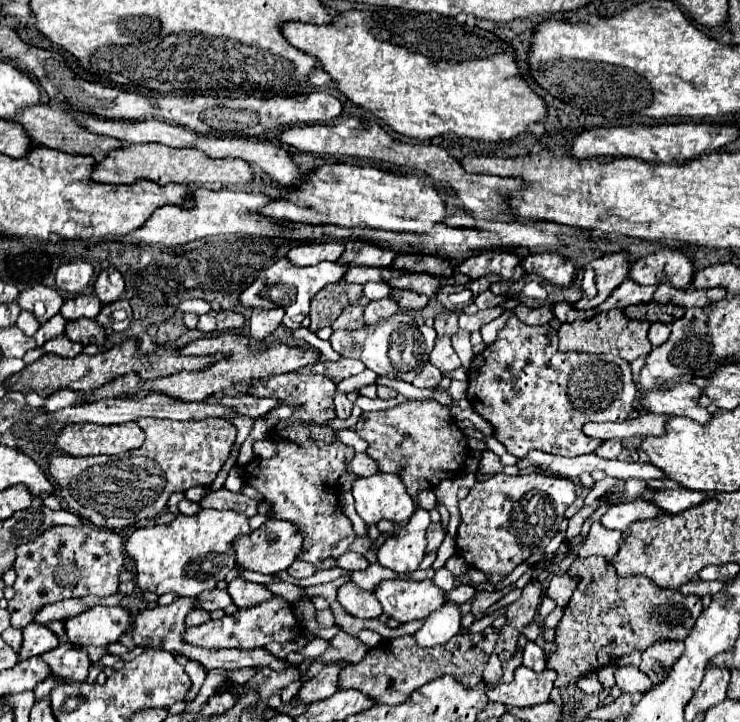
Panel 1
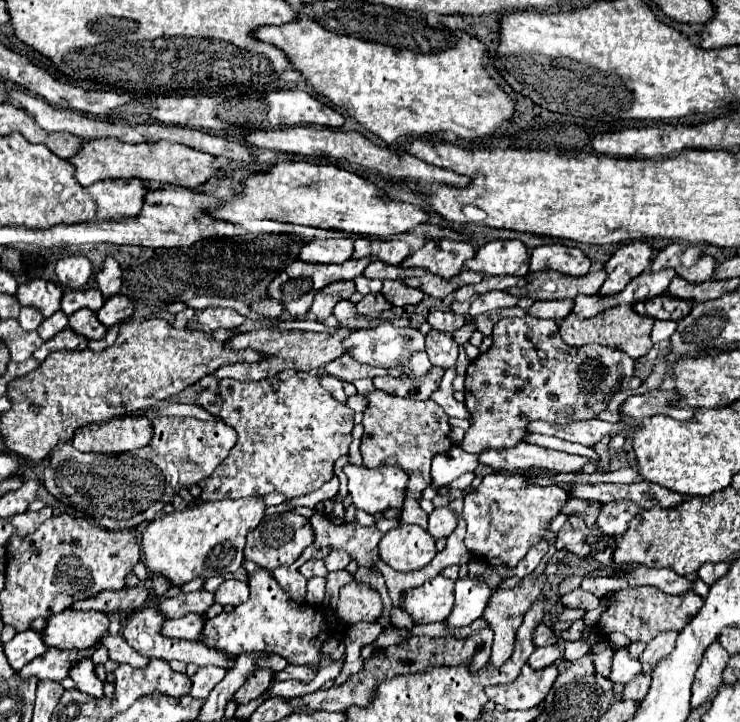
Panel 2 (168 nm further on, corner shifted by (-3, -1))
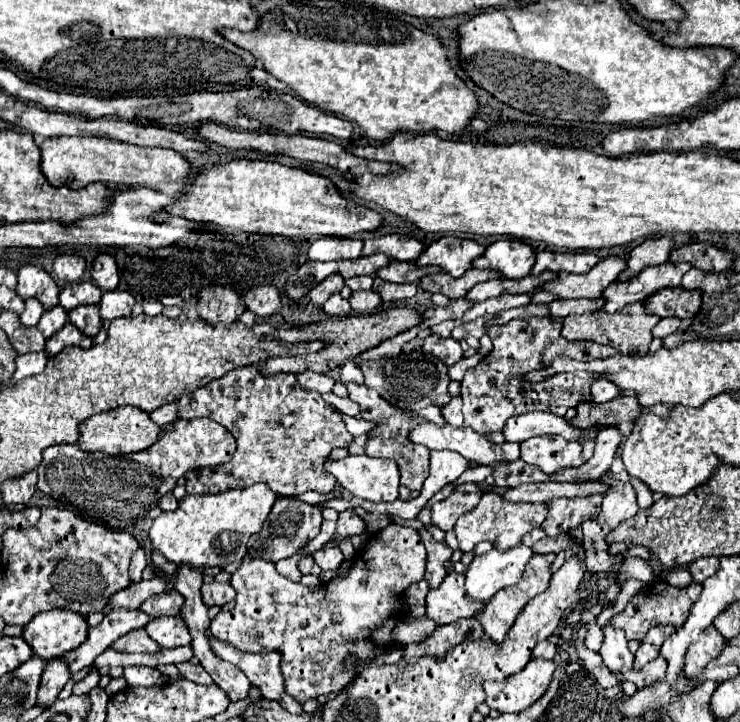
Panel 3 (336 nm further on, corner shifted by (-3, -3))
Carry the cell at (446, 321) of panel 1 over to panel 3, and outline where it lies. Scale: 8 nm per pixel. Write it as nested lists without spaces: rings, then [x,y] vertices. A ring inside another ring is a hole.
[[[446,320],[446,322],[440,322],[440,324],[432,326],[430,330],[432,330],[434,334],[438,334],[438,336],[446,338],[446,336],[450,336],[452,328],[456,328],[456,326],[460,326],[460,324],[462,324],[462,320]]]

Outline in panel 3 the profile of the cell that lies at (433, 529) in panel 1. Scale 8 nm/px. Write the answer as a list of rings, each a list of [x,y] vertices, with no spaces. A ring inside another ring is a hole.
[[[476,484],[456,486],[456,490],[450,498],[446,498],[446,500],[432,506],[432,522],[444,532],[452,530],[456,520],[462,514],[470,512],[478,504],[480,496],[482,496],[482,488],[478,488]]]

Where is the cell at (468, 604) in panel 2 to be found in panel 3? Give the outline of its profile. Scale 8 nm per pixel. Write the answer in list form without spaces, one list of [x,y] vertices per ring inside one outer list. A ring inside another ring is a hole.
[[[524,544],[510,548],[510,552],[490,550],[476,556],[466,570],[466,596],[472,602],[488,602],[500,588],[518,584],[532,556],[532,548]]]

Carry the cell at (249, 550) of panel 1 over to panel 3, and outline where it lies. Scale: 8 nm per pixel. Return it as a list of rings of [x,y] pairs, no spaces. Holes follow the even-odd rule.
[[[278,498],[272,506],[272,512],[268,514],[264,528],[250,536],[248,540],[248,556],[252,558],[266,558],[272,562],[278,562],[282,558],[290,558],[298,554],[318,532],[322,524],[322,510],[316,506],[310,506],[306,502],[294,500],[294,498]]]

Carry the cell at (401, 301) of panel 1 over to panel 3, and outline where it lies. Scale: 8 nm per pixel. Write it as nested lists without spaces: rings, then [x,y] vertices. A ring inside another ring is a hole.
[[[374,280],[374,292],[382,296],[384,302],[398,302],[398,300],[408,300],[416,294],[418,286],[416,284],[392,284],[384,280]]]

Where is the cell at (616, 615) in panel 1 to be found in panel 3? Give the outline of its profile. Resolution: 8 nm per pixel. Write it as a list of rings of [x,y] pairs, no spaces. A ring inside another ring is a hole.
[[[652,582],[652,584],[644,586],[638,594],[634,594],[630,598],[630,602],[626,604],[626,608],[620,614],[616,614],[610,620],[610,624],[614,628],[624,630],[628,640],[644,640],[648,630],[652,630],[656,626],[664,626],[664,624],[680,628],[686,622],[686,618],[690,616],[690,608],[698,600],[700,592],[702,592],[702,586],[696,584],[696,582],[692,582],[688,588],[682,588],[682,590],[674,588],[674,586],[666,584],[666,582]]]

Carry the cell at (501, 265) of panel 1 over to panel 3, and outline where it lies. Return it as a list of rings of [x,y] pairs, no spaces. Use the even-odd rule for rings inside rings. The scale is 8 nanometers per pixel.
[[[498,240],[472,262],[472,268],[498,270],[504,278],[524,278],[534,266],[534,250],[520,240]]]

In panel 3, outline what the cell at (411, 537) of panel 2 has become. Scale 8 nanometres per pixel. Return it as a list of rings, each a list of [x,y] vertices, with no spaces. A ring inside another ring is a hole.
[[[396,524],[386,526],[366,542],[366,548],[362,548],[362,552],[356,554],[352,568],[348,570],[346,576],[324,582],[318,590],[308,590],[302,584],[294,584],[292,580],[280,576],[274,568],[274,562],[270,560],[246,556],[230,580],[232,588],[236,590],[234,612],[220,612],[212,620],[210,632],[216,640],[228,642],[230,646],[244,652],[270,652],[270,650],[280,652],[281,672],[286,680],[286,692],[294,696],[300,704],[304,704],[308,698],[340,692],[354,678],[356,666],[346,670],[342,668],[344,658],[352,656],[348,654],[350,648],[362,650],[362,654],[354,654],[360,658],[358,662],[370,662],[390,648],[390,632],[400,614],[398,608],[402,594],[412,582],[420,582],[424,578],[424,566],[426,566],[426,548],[420,540],[420,534],[414,528],[404,528]],[[262,562],[266,562],[264,572],[258,572],[258,566]],[[288,622],[294,622],[296,632],[290,632],[294,628],[288,628]]]

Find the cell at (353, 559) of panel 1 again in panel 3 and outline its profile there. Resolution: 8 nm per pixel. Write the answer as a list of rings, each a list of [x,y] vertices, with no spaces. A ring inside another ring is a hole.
[[[322,548],[318,552],[314,552],[314,562],[322,568],[322,570],[336,570],[342,562],[344,562],[344,556],[340,552],[340,548]]]

